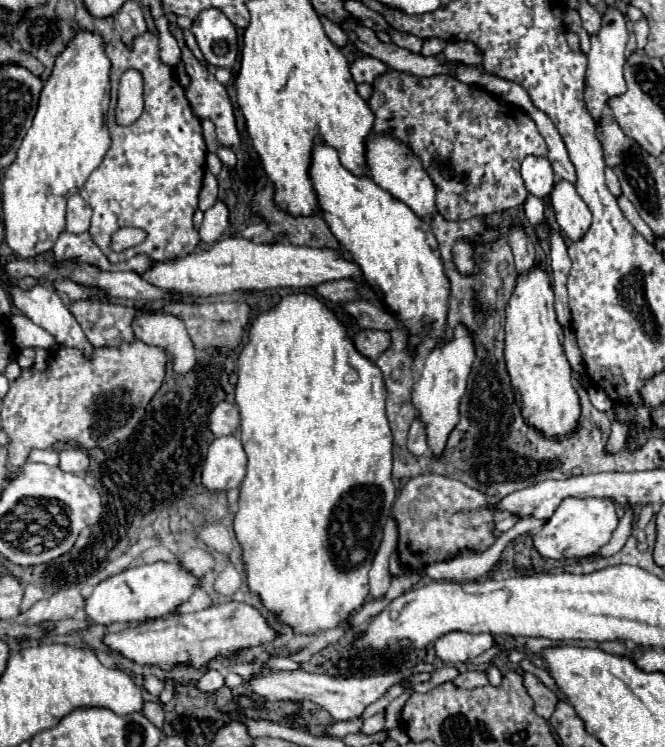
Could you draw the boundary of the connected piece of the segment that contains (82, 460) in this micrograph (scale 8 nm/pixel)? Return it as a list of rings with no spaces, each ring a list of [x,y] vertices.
[[[82,447],[72,449],[64,449],[60,451],[60,469],[68,471],[68,473],[80,473],[86,471],[90,465],[90,457],[86,455],[86,451]]]

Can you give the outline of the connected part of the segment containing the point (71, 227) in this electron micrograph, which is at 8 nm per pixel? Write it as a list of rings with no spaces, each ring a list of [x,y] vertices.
[[[72,195],[68,199],[68,209],[66,209],[66,231],[86,233],[90,227],[90,217],[92,217],[92,207],[80,195]]]

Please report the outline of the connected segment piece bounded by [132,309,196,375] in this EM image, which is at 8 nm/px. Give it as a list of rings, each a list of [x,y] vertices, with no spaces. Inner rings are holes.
[[[142,309],[132,327],[140,341],[152,347],[160,347],[172,359],[172,369],[176,373],[186,375],[194,369],[196,351],[180,319],[164,313],[154,315],[148,309]]]

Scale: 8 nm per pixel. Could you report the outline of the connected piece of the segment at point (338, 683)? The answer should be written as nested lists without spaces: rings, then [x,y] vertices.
[[[418,661],[410,669],[400,669],[400,671],[392,671],[392,673],[384,673],[384,675],[336,679],[336,677],[320,675],[320,673],[306,673],[302,669],[298,669],[298,671],[274,671],[270,667],[262,667],[262,671],[254,673],[250,679],[246,679],[244,685],[254,695],[258,695],[266,701],[304,701],[304,699],[308,699],[308,701],[324,707],[336,721],[350,721],[350,719],[358,719],[370,703],[384,697],[392,685],[398,685],[416,673],[434,673],[434,671],[436,671],[436,667],[432,663]]]

